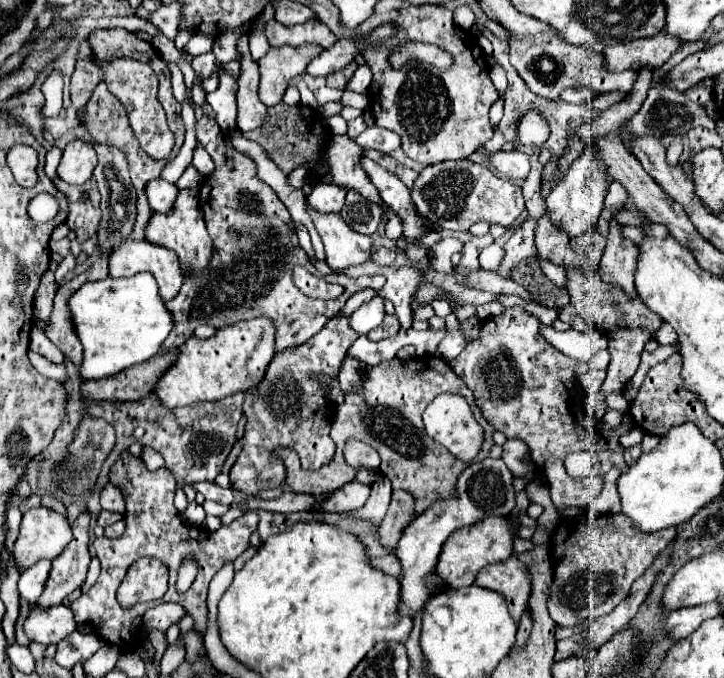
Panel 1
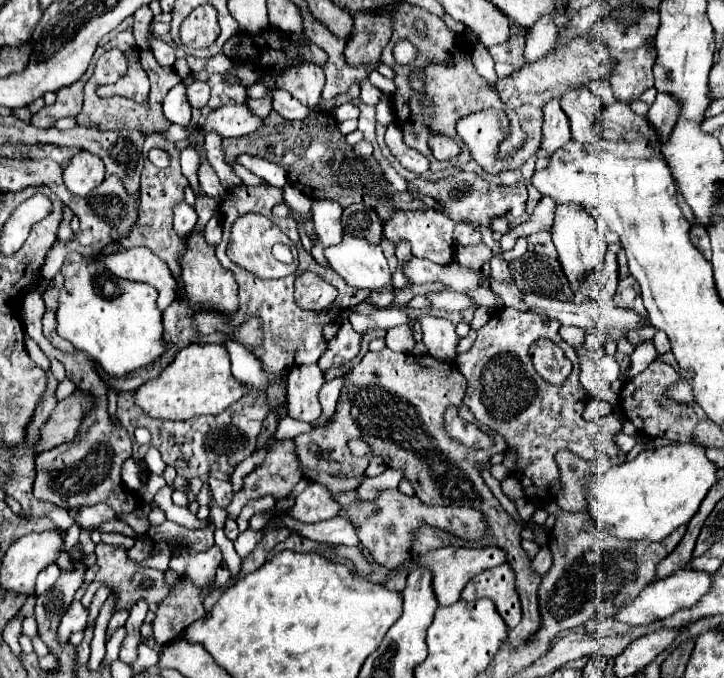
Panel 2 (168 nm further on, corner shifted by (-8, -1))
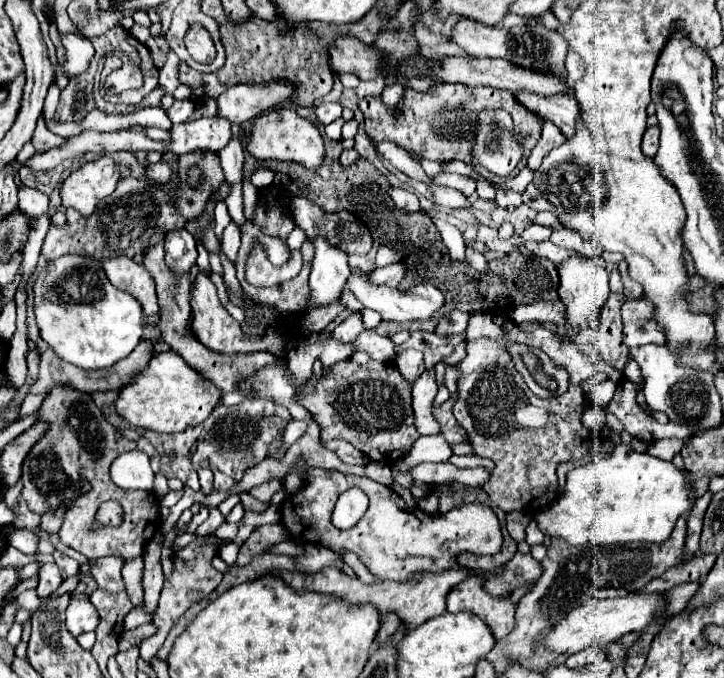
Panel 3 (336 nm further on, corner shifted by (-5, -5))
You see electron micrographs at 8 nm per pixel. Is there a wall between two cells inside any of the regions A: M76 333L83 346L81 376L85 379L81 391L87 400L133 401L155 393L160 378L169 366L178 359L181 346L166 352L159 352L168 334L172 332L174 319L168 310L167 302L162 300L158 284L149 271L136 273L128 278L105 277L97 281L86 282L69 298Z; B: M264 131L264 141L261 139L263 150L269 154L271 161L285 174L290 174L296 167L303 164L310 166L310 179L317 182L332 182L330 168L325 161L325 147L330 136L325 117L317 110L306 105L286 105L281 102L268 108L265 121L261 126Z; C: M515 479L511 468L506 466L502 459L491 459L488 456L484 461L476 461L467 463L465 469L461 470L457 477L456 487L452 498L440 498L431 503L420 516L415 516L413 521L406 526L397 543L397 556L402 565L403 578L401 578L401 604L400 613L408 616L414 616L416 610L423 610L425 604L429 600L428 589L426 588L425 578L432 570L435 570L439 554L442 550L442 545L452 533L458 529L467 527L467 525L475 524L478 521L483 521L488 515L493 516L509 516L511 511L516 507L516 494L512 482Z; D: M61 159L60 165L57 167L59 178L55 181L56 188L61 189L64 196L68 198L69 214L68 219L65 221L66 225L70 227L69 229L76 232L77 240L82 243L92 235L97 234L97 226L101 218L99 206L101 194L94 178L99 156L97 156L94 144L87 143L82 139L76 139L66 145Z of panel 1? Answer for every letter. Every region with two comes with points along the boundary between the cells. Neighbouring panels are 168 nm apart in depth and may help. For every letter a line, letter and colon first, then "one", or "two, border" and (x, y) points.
A: two, border (158, 351), (143, 363), (135, 364), (114, 375), (85, 380)
B: one
C: one
D: two, border (93, 177), (77, 185), (58, 179)

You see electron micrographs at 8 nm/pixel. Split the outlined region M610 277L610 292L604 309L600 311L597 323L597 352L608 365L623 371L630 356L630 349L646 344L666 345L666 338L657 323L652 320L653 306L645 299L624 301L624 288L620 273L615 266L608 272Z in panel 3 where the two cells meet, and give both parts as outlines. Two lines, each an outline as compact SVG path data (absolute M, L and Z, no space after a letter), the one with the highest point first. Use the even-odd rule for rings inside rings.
M615 266L608 272L610 277L610 292L604 309L600 311L597 323L597 352L608 365L623 371L630 356L629 347L624 344L622 337L621 305L624 304L624 288L620 273Z
M645 299L624 301L621 305L622 337L629 349L646 344L666 345L666 338L652 320L653 306Z

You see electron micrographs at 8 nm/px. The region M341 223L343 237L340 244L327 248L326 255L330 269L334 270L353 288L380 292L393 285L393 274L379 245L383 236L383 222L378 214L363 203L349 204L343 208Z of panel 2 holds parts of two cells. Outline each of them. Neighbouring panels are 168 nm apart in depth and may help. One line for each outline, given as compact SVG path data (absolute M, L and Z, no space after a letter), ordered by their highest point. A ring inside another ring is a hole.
M363 203L349 204L343 208L341 223L343 233L379 244L383 236L383 222L378 214Z
M343 233L340 244L327 248L330 269L353 288L380 292L393 285L393 274L388 268L379 244Z

